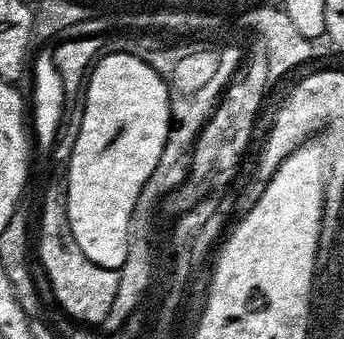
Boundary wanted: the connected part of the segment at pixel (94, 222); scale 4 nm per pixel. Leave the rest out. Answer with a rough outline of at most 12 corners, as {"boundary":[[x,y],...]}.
{"boundary":[[102,54],[67,166],[75,245],[117,271],[159,165],[169,87]]}

